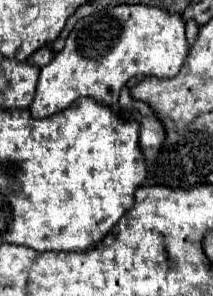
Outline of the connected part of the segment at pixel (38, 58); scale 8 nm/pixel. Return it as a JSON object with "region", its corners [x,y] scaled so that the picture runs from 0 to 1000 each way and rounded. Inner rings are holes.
{"region":[[[188,159],[188,166],[131,199],[131,213],[169,220],[169,226],[207,226],[244,193],[254,193],[254,172],[244,172],[235,159]]]}

